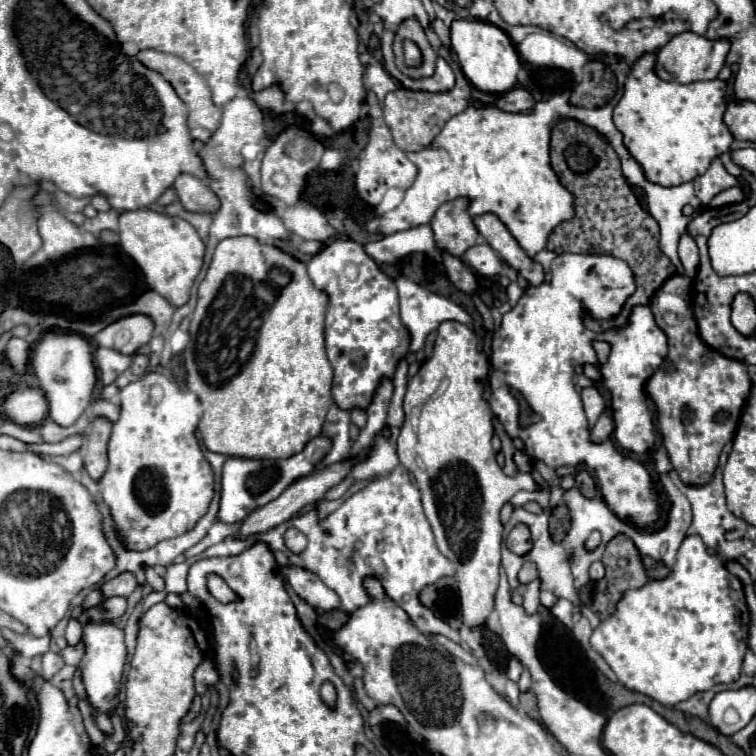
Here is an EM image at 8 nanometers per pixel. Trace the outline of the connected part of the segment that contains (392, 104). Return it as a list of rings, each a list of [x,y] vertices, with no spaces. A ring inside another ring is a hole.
[[[440,47],[440,55],[448,61],[448,65],[452,67],[452,71],[456,73],[456,85],[454,85],[454,89],[450,89],[446,93],[396,89],[396,91],[392,91],[392,93],[386,95],[386,101],[384,101],[384,121],[386,121],[388,129],[392,131],[394,143],[402,151],[420,151],[420,149],[428,147],[434,141],[434,137],[440,133],[440,129],[444,127],[444,123],[450,117],[454,117],[456,111],[464,111],[468,107],[468,101],[472,101],[470,99],[470,83],[466,81],[464,73],[460,71],[460,67],[454,61],[454,57],[444,47]]]

